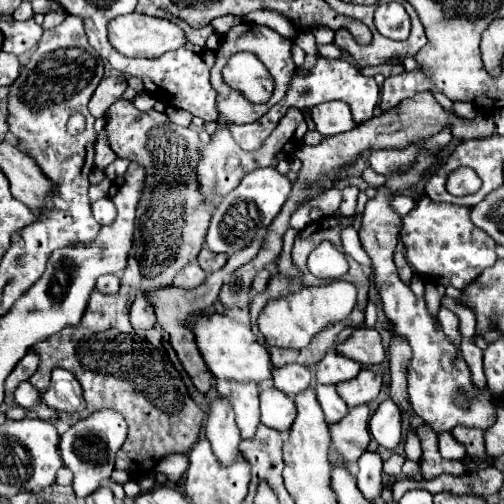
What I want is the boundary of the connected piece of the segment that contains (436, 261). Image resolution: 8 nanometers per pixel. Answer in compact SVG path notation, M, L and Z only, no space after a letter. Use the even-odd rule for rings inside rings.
M422 196L416 208L404 216L400 240L406 246L406 260L418 274L458 290L468 286L484 268L496 262L496 242L472 224L470 208L434 202L428 196Z

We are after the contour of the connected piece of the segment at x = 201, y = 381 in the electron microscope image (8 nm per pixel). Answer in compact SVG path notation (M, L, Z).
M256 238L248 248L244 248L244 250L240 250L240 252L232 254L232 256L228 258L228 262L226 262L220 270L216 270L214 274L208 274L208 276L206 276L204 284L200 284L200 288L186 290L186 288L170 286L170 288L150 290L150 292L144 294L144 296L152 302L152 306L156 308L156 320L158 320L158 324L162 326L164 332L168 332L170 344L172 344L172 348L176 350L178 360L182 362L184 370L188 372L188 376L192 378L192 382L194 382L194 386L196 386L196 390L198 390L200 394L206 394L206 392L210 390L210 386L212 386L212 372L208 372L208 368L206 368L206 364L204 364L204 360L202 360L202 356L200 356L200 350L196 348L196 340L194 340L194 336L192 336L192 330L190 330L190 326L186 326L186 322L188 322L190 318L194 318L196 314L208 310L208 308L216 302L218 292L220 292L224 280L226 280L236 268L240 268L242 264L246 264L248 260L252 260L252 258L256 256L256 252L260 250L260 244L262 244L260 238Z

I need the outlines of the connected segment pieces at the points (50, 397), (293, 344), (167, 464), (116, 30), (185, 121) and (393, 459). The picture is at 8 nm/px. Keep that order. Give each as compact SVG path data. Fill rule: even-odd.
M56 368L52 372L50 386L40 392L40 400L54 408L56 412L80 412L84 410L84 398L82 398L82 388L76 376L64 368Z
M334 280L326 286L312 286L302 288L300 292L272 300L264 306L258 318L258 326L266 338L268 346L280 346L280 348L304 348L312 342L312 338L326 330L332 324L338 324L346 320L356 306L356 286L346 280Z
M170 454L156 464L156 472L166 474L170 484L178 484L178 480L186 472L186 468L188 468L188 456L186 454Z
M138 12L114 18L108 26L108 36L110 36L112 46L118 52L122 52L124 56L132 56L132 58L156 58L156 56L162 56L164 52L178 50L186 44L186 34L176 22L166 20L166 18L138 14Z
M166 108L166 114L168 114L168 118L174 122L174 124L178 124L178 126L190 126L192 124L192 114L190 112L184 112L184 110L176 110L176 108Z
M392 454L386 462L384 462L384 472L388 474L388 476L396 476L396 474L400 474L400 470L402 470L402 464L404 464L404 456L402 454Z

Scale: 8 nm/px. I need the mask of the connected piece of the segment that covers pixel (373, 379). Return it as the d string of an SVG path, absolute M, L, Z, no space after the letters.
M362 368L356 378L344 384L336 384L336 390L342 396L342 400L348 404L348 408L372 402L378 396L380 388L382 388L382 378L368 368Z

